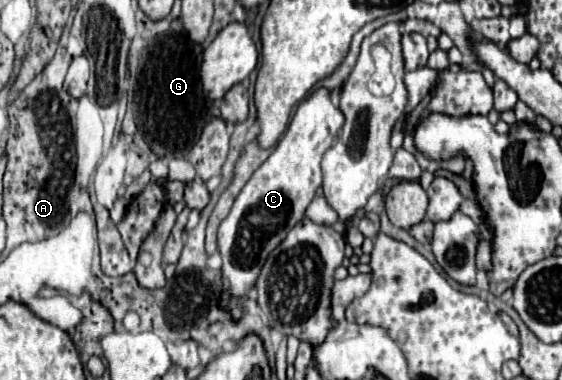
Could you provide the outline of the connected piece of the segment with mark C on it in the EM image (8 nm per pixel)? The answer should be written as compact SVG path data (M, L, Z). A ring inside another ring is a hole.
M328 88L314 90L304 102L300 102L284 138L268 160L254 172L244 190L238 194L230 214L218 228L218 248L222 254L222 276L230 282L222 294L222 306L226 306L234 318L244 312L244 296L250 286L256 284L260 268L266 256L286 238L288 230L304 218L306 206L312 202L316 188L322 184L320 160L324 152L336 142L338 132L344 126L344 114L330 100Z

